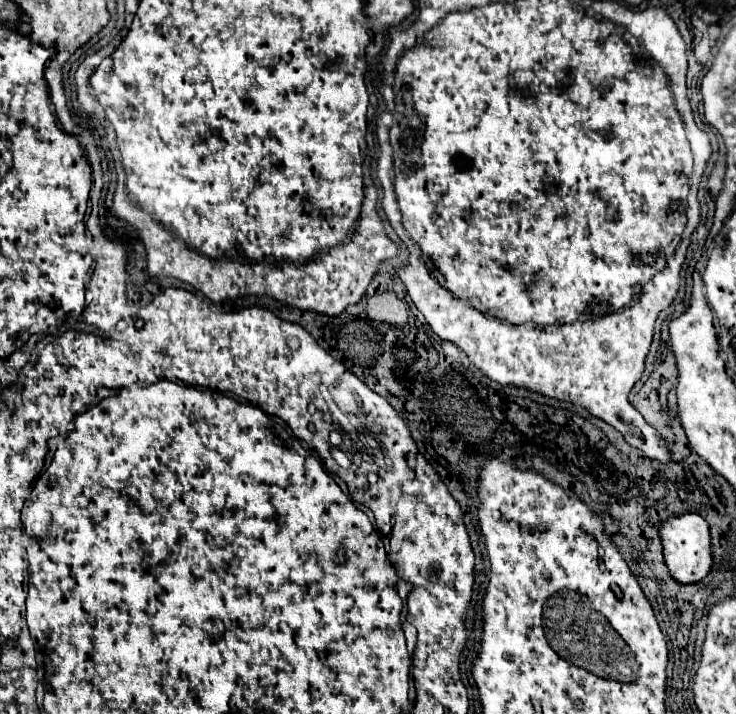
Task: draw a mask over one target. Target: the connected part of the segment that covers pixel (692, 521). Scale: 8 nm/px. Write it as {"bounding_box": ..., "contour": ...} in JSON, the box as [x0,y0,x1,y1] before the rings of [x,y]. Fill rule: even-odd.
{"bounding_box":[660,513,712,583],"contour":[[[686,513],[680,517],[670,517],[660,527],[664,561],[670,569],[670,575],[680,583],[698,583],[712,569],[712,543],[710,543],[710,525],[698,513]]]}

